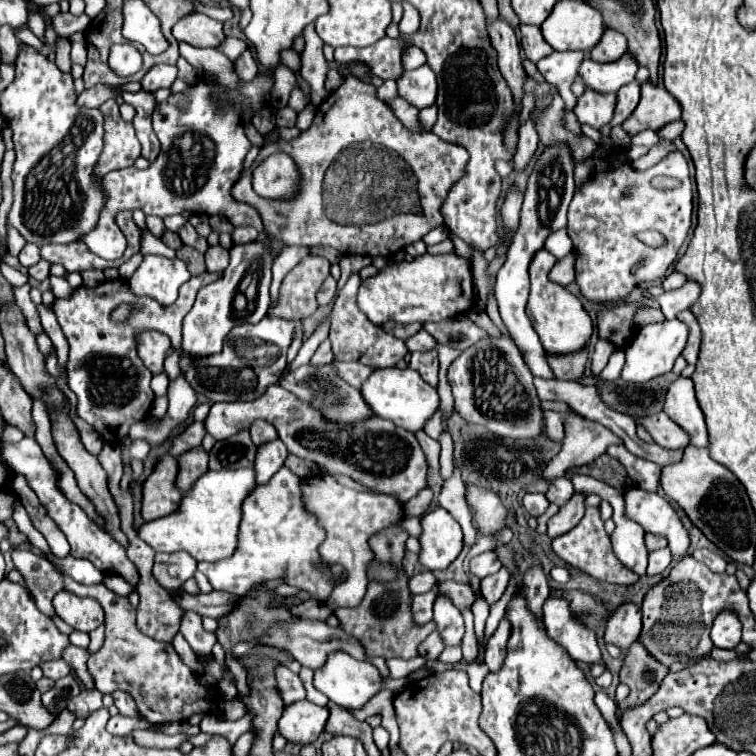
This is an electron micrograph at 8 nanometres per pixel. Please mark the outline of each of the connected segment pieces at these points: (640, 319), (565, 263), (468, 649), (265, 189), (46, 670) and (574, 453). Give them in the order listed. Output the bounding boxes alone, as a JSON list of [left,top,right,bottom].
[[635,309,665,327],[549,252,575,285],[461,609,477,661],[253,153,301,201],[39,659,71,681],[543,411,623,481]]

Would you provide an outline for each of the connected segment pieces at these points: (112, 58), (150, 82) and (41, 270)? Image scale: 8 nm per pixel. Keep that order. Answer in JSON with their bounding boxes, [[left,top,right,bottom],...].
[[109,45,141,75],[139,65,177,93],[29,259,49,281]]

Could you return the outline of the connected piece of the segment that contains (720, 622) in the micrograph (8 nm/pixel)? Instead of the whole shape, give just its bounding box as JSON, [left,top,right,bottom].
[711,611,741,649]

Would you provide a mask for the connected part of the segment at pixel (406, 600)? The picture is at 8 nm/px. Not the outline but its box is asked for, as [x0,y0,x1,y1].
[335,573,435,659]

